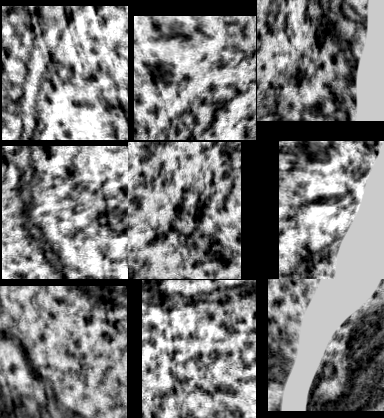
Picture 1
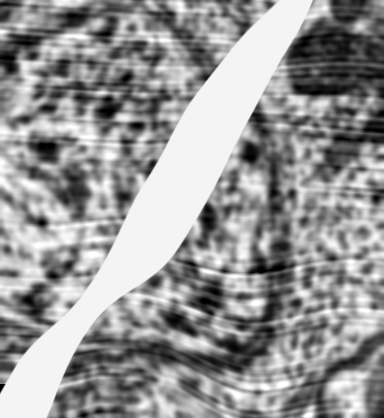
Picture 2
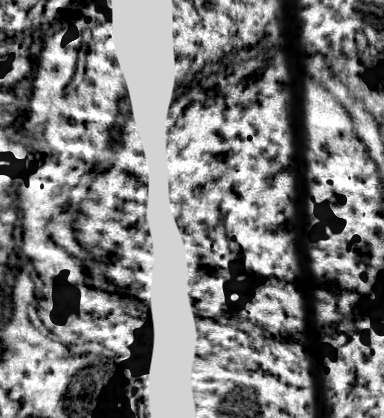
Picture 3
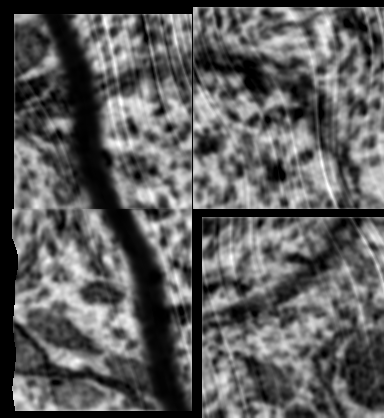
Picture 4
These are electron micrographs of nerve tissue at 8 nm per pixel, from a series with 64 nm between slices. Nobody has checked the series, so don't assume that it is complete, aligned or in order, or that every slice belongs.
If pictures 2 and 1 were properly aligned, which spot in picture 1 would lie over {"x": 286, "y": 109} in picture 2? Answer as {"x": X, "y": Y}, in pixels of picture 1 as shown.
{"x": 300, "y": 285}

